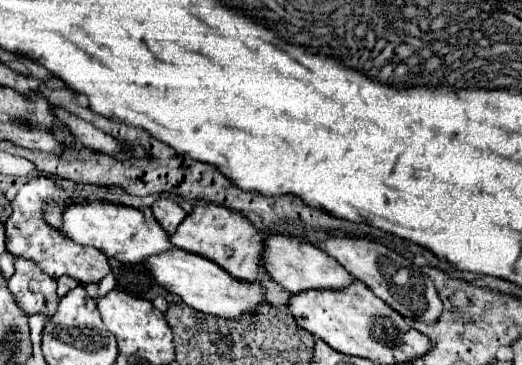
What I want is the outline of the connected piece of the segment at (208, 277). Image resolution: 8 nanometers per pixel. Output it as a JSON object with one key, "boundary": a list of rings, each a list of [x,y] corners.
{"boundary":[[[170,250],[158,254],[146,262],[146,268],[154,274],[154,280],[164,286],[168,292],[178,294],[188,306],[222,318],[242,318],[254,314],[260,306],[268,304],[264,296],[264,286],[260,282],[238,282],[232,274],[226,274],[216,262],[210,262],[202,256],[192,256],[186,250]]]}

